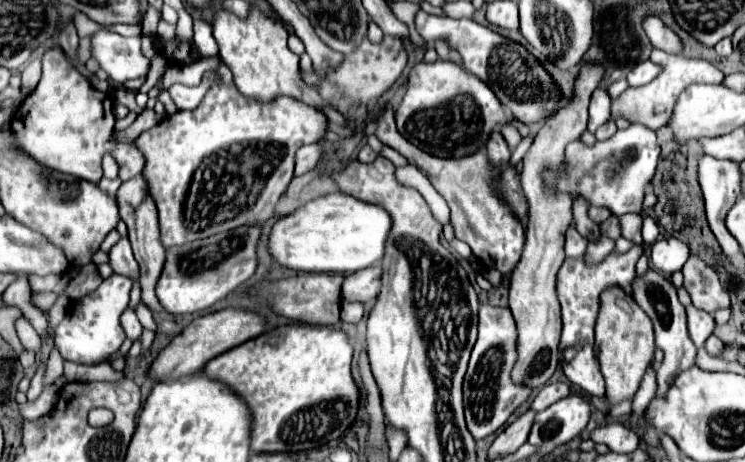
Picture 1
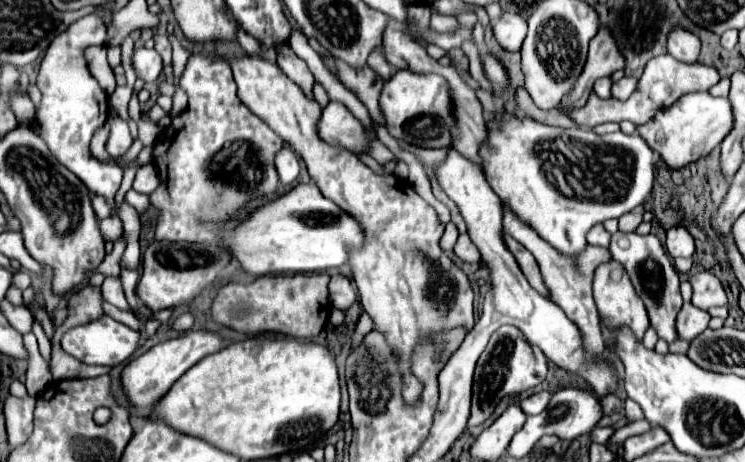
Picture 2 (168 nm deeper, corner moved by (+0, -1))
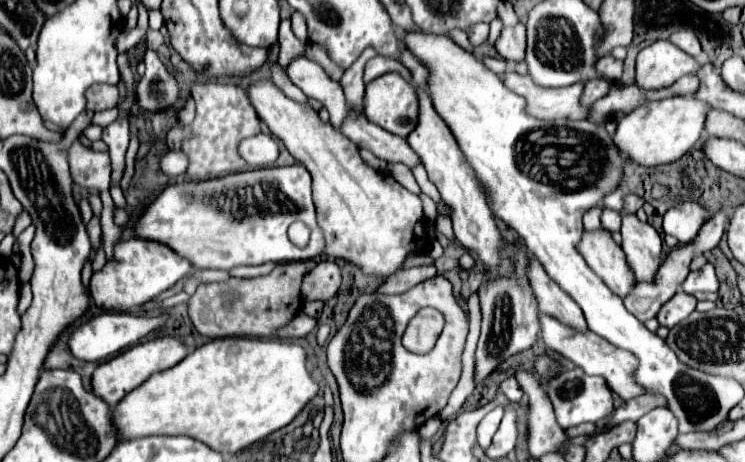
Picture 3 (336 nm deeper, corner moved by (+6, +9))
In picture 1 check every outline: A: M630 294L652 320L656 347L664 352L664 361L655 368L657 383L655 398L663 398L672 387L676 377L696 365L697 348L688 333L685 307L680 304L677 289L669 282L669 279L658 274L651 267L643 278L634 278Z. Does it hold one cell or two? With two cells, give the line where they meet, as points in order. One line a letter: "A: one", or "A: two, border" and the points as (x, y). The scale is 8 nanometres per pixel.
A: one

